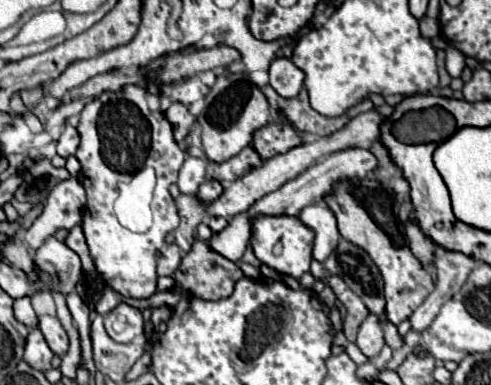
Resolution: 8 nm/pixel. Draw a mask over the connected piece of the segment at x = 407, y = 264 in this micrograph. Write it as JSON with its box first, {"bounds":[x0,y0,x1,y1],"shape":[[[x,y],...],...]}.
{"bounds":[324,176,434,324],"shape":[[[372,176],[358,182],[340,182],[336,186],[336,192],[324,202],[334,212],[340,234],[352,244],[366,250],[374,264],[380,268],[386,294],[386,318],[394,324],[404,322],[434,290],[434,280],[408,248],[406,234],[402,232],[400,222],[394,216],[394,196],[388,190],[384,190],[380,182]]]}

